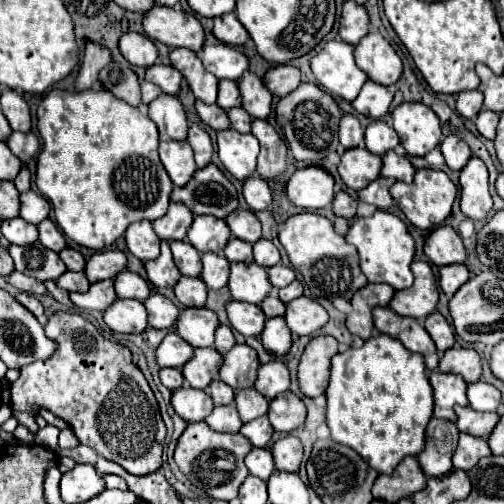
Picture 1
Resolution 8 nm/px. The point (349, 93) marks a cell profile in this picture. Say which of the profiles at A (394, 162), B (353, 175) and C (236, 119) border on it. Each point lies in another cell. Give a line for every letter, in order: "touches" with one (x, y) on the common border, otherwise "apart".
A: apart
B: apart
C: apart

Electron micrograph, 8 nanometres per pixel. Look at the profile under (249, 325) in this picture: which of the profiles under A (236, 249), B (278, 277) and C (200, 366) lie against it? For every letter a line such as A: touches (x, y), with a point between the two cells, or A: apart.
A: apart
B: apart
C: apart

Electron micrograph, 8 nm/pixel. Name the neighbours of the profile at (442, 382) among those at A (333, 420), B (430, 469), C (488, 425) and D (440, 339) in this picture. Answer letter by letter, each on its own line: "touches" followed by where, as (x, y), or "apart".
A: touches (432, 394)
B: touches (444, 419)
C: touches (455, 412)
D: apart

